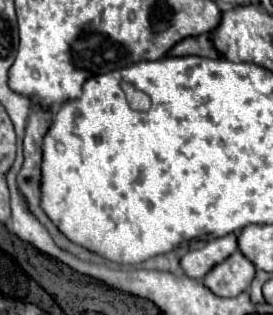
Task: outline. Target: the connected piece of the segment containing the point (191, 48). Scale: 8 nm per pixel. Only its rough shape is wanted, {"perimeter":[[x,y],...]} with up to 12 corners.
{"perimeter":[[209,34],[185,38],[169,56],[221,58]]}

